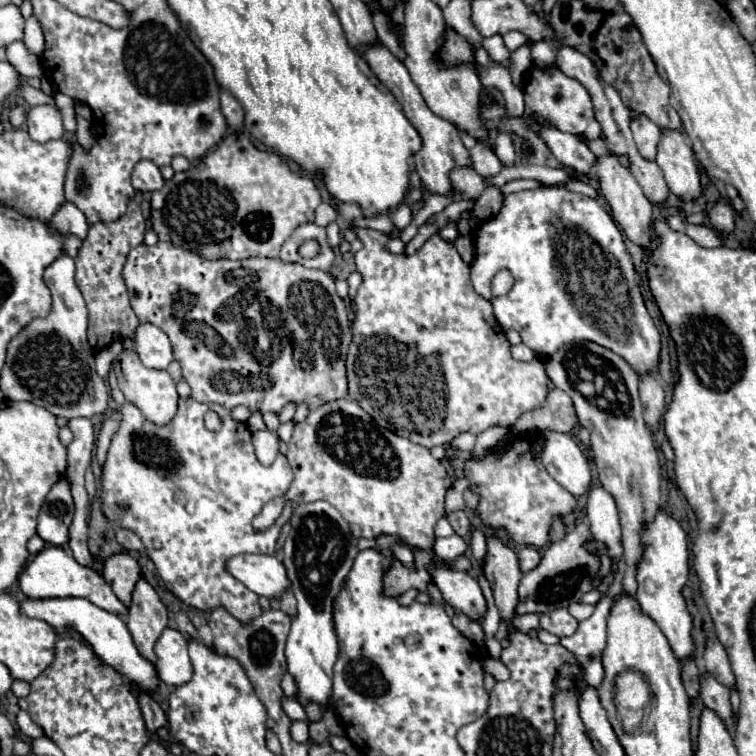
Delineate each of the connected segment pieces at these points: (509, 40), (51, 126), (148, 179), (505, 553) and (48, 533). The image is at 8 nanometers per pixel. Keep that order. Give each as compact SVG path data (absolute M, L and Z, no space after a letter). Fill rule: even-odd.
M508 32L508 36L504 36L504 44L506 44L506 48L508 48L510 52L514 52L514 50L520 48L520 46L524 46L526 40L528 40L528 38L526 38L522 32Z
M48 106L32 108L28 112L28 132L30 132L30 138L40 144L62 138L64 128L62 128L60 112L56 112L56 108L48 108Z
M140 160L134 166L130 178L132 178L134 190L140 190L140 192L154 192L156 188L162 188L162 184L164 184L164 178L162 178L158 166L150 160Z
M498 536L486 540L484 576L494 592L496 606L504 620L512 620L512 608L516 608L516 584L520 582L518 556Z
M60 478L48 492L40 516L38 516L38 536L44 542L64 546L68 542L68 524L72 524L72 494L68 482Z

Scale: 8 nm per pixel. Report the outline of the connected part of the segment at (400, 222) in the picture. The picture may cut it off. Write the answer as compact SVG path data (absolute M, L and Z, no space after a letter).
M400 205L395 209L392 209L392 221L393 224L399 229L403 230L410 224L412 220L412 211L408 205Z

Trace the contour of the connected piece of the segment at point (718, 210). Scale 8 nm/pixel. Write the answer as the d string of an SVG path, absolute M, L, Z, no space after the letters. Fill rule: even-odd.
M718 202L718 204L710 210L708 220L710 220L710 224L712 224L718 232L728 234L728 232L732 232L732 228L734 228L734 208L732 208L730 204L726 204L726 202Z

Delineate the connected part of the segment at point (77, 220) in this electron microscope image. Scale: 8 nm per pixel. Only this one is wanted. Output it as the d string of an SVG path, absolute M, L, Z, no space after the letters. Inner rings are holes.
M64 202L58 212L46 222L50 232L60 234L62 238L66 238L68 234L74 234L78 238L86 238L88 234L88 222L82 210L78 210L78 206L74 206L72 202Z

